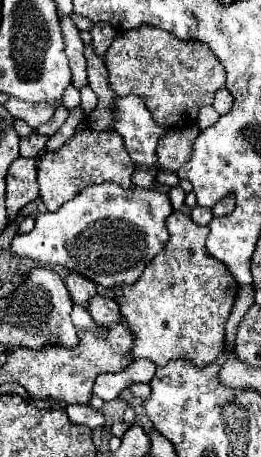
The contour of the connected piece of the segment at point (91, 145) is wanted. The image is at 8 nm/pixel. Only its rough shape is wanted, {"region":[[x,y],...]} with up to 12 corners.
{"region":[[85,129],[45,153],[39,197],[59,209],[83,187],[131,187],[133,161],[115,131]]}

